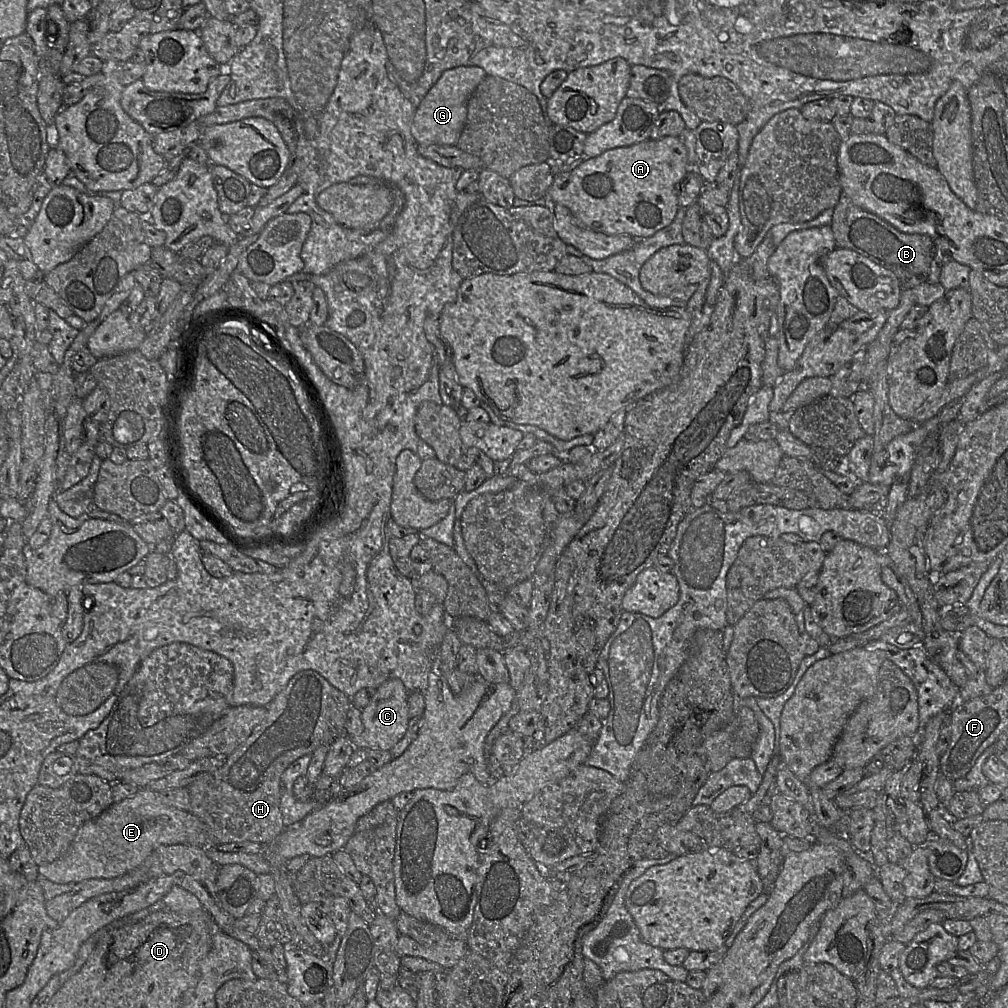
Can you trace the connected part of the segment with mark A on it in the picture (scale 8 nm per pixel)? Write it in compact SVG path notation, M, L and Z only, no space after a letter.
M667 136L590 158L568 173L554 176L545 197L567 207L580 224L595 232L645 239L675 219L678 185L689 171L688 153L681 138Z

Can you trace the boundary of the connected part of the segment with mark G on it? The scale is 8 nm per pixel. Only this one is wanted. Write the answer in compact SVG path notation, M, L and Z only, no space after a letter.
M458 66L441 74L413 116L411 133L418 145L456 146L466 121L468 99L485 76L485 71L478 66Z

